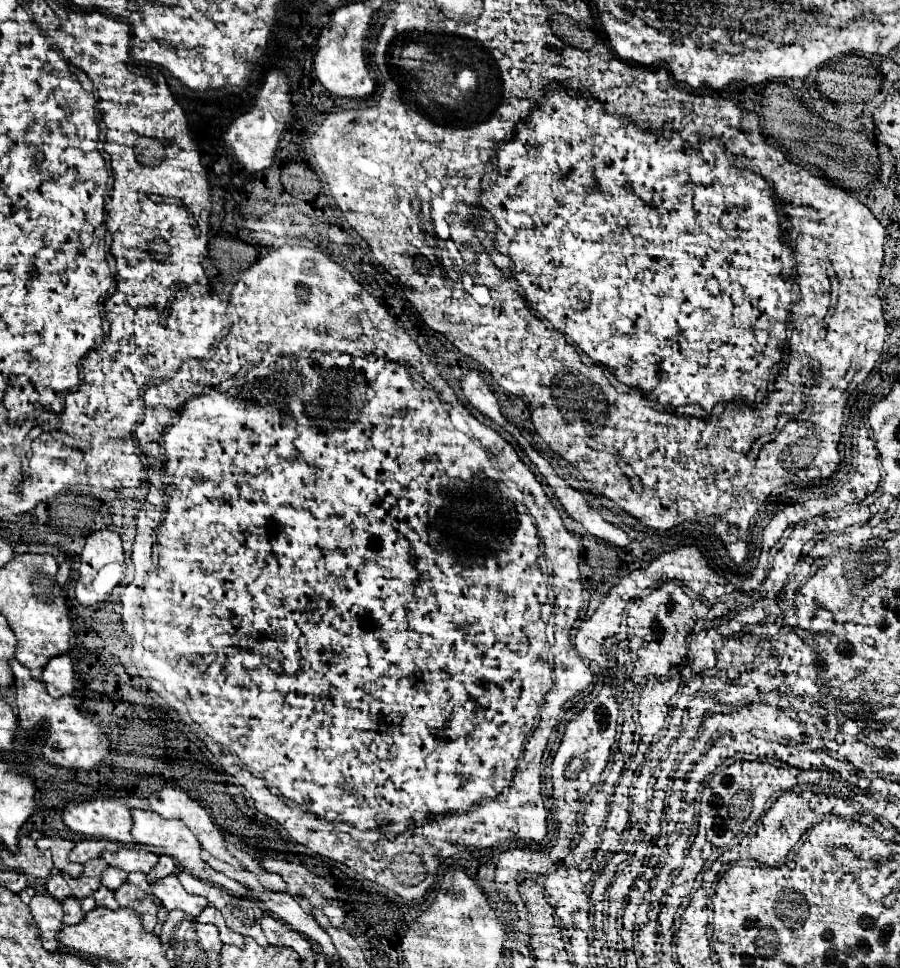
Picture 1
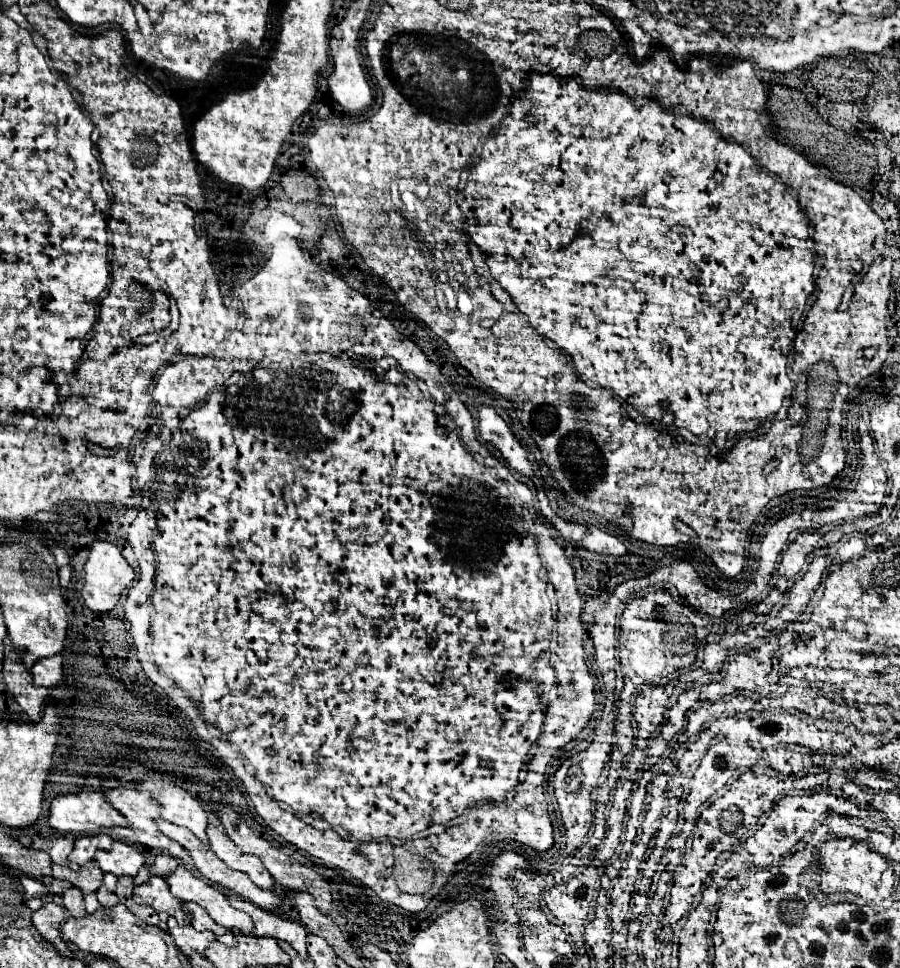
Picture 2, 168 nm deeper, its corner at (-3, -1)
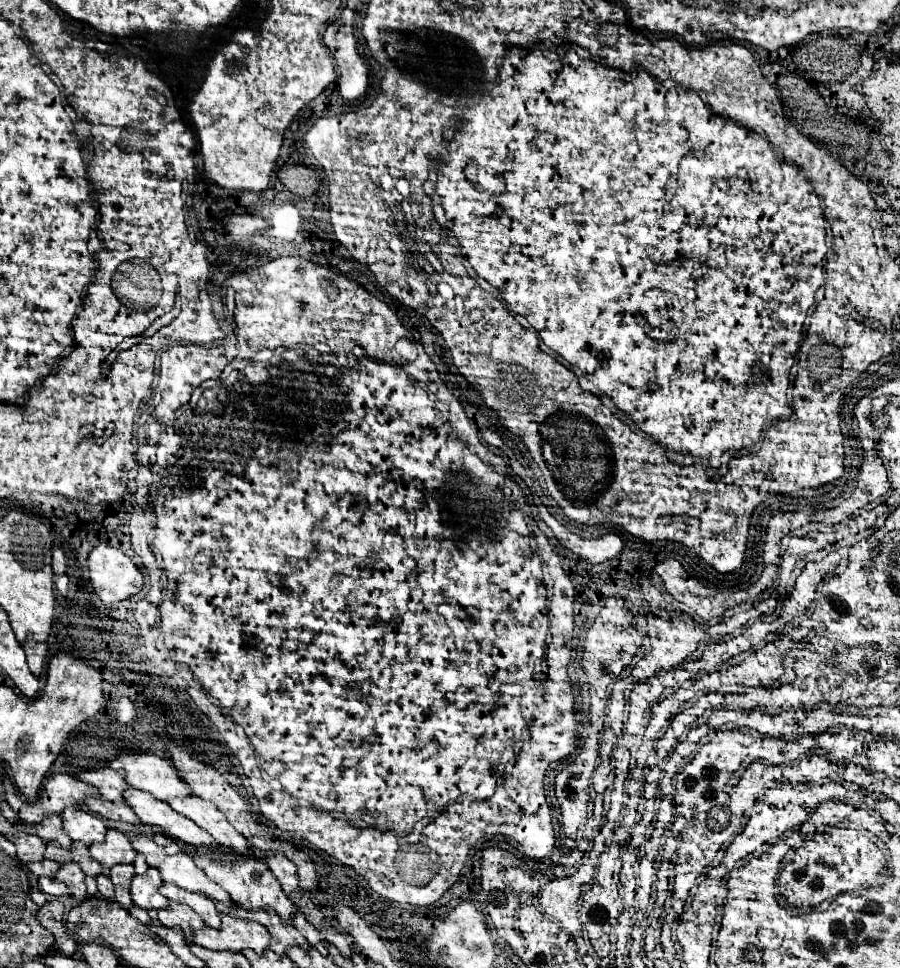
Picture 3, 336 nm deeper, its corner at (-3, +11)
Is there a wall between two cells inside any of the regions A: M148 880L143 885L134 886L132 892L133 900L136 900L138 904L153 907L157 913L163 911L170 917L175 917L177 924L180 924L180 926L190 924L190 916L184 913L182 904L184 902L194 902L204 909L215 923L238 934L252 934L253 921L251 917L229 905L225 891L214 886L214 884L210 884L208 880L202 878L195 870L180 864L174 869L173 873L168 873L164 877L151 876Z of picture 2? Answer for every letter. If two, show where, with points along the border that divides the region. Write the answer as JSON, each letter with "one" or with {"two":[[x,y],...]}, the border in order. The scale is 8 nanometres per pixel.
{"A":{"two":[[164,877],[163,879],[168,889],[182,903]]}}

